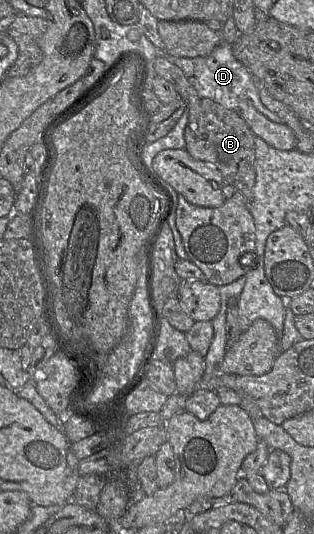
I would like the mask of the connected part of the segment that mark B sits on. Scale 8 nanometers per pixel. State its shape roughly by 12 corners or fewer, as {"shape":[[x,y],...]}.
{"shape":[[166,57],[156,76],[186,103],[185,150],[253,196],[255,134],[200,97]]}

